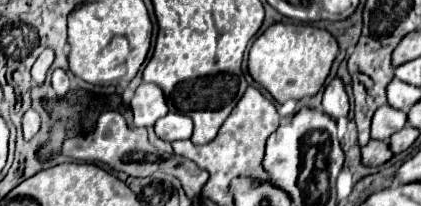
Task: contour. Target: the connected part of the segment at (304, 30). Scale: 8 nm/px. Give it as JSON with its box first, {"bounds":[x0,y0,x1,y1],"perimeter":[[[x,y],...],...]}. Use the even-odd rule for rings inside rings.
{"bounds":[249,24,337,104],"perimeter":[[[271,24],[251,46],[249,50],[249,74],[263,86],[279,104],[285,100],[303,100],[315,96],[337,56],[337,40],[321,28],[313,26],[295,26],[295,24]]]}

